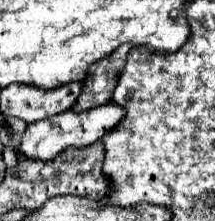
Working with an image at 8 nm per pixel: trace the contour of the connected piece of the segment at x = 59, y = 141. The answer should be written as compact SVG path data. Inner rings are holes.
M107 103L103 107L95 107L87 113L75 115L73 111L65 111L51 119L29 123L21 137L19 153L27 159L51 161L59 151L65 151L67 147L87 147L87 145L99 141L107 131L111 131L111 127L115 127L115 123L119 123L119 119L123 119L123 109L113 103Z

